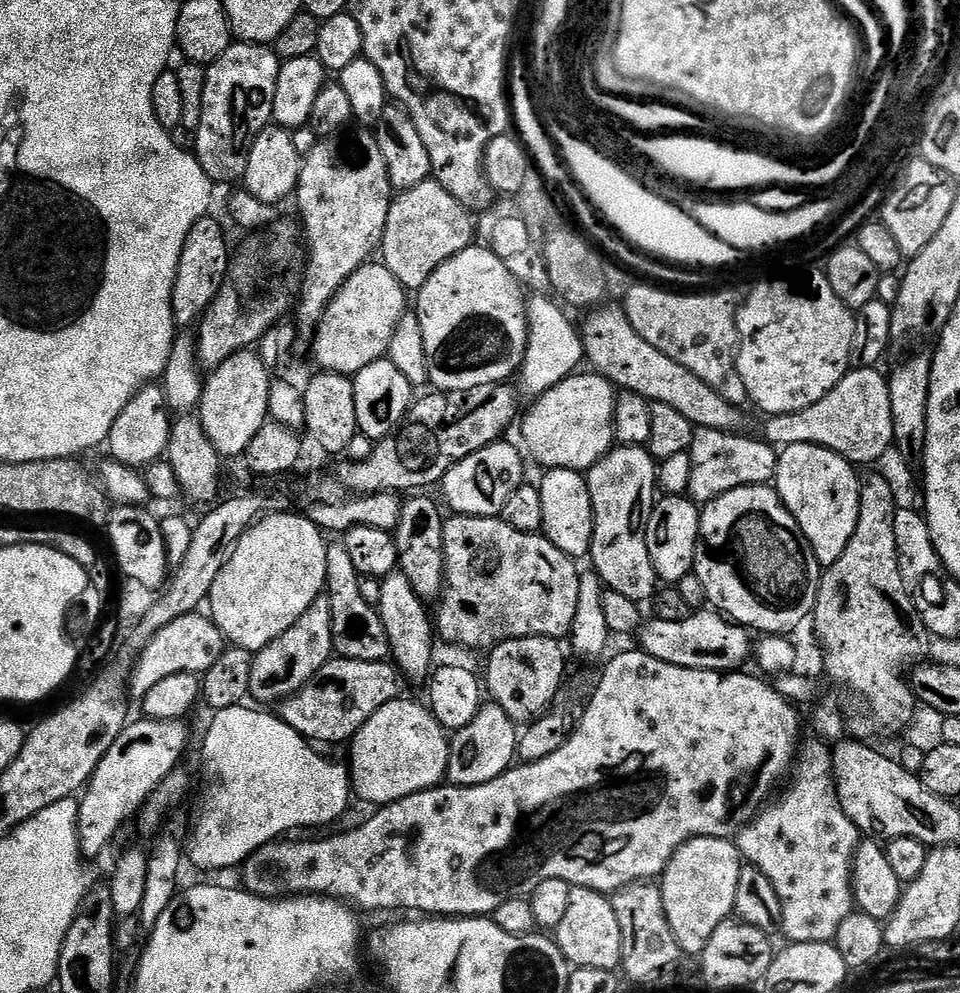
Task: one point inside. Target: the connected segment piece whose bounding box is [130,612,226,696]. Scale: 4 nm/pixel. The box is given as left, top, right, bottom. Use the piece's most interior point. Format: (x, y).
(192, 643)

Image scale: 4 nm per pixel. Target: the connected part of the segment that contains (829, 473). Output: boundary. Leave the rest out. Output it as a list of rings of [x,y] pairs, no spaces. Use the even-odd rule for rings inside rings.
[[[789,444],[776,461],[774,487],[794,514],[821,566],[838,562],[854,538],[860,513],[860,482],[857,469],[844,456],[817,444]]]

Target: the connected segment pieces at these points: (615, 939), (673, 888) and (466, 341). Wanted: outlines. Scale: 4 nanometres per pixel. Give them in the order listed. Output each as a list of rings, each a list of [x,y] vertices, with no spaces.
[[[573,887],[571,905],[554,930],[554,938],[573,967],[619,969],[624,959],[626,934],[611,899],[592,888]]]
[[[696,836],[672,855],[659,890],[664,896],[665,914],[672,927],[688,936],[707,938],[735,913],[742,857],[731,839]]]
[[[473,246],[462,250],[454,258],[450,258],[442,266],[438,266],[438,270],[434,270],[434,274],[430,274],[430,278],[418,290],[420,296],[416,300],[416,307],[414,313],[421,322],[422,326],[422,340],[425,343],[425,354],[428,359],[428,375],[431,383],[437,384],[441,393],[447,394],[450,392],[469,392],[478,386],[490,386],[491,384],[503,384],[511,381],[513,377],[519,373],[524,363],[524,352],[528,348],[528,325],[523,315],[516,316],[516,311],[521,311],[522,300],[520,304],[520,292],[522,288],[514,276],[504,264],[502,258],[498,258],[491,251],[488,246]]]

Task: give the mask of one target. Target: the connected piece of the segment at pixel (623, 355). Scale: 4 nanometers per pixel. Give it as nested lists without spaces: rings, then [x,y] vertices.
[[[606,306],[597,307],[595,309],[597,312],[585,322],[584,328],[582,324],[582,339],[586,360],[589,365],[592,363],[596,367],[593,369],[597,373],[607,376],[613,385],[620,387],[621,384],[621,389],[637,392],[638,395],[649,402],[674,406],[674,410],[682,413],[696,428],[713,428],[719,432],[730,433],[743,429],[740,427],[744,424],[744,416],[736,409],[737,405],[733,401],[727,400],[721,392],[715,392],[705,380],[698,378],[698,374],[686,370],[686,366],[682,366],[678,362],[674,362],[674,358],[662,354],[662,350],[650,346],[650,342],[646,342],[646,338],[642,338],[642,334],[638,334],[638,330],[628,321],[628,313],[624,311],[623,307],[602,307]]]

